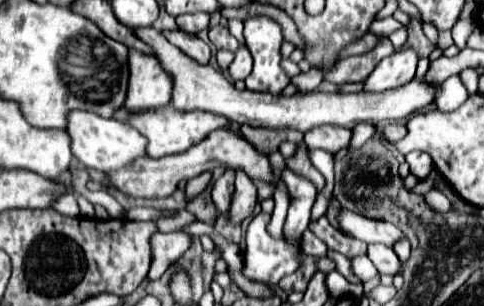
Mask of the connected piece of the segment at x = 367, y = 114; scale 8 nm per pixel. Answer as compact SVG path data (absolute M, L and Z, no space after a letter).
M153 27L135 29L135 35L153 49L153 57L161 63L161 67L173 79L173 97L171 105L179 111L209 111L215 115L223 115L237 123L247 123L253 127L293 127L299 131L309 131L317 125L339 125L353 129L359 123L385 123L385 121L401 121L427 105L435 103L439 93L439 85L427 83L423 79L413 79L403 87L387 89L381 93L297 93L293 97L279 97L269 93L253 93L249 89L237 91L233 83L229 83L221 71L215 71L211 65L199 65L197 61L189 59L181 49L169 45L165 35Z

